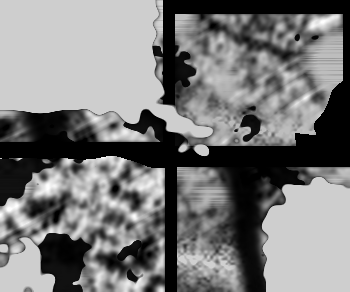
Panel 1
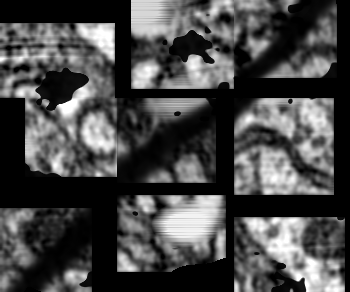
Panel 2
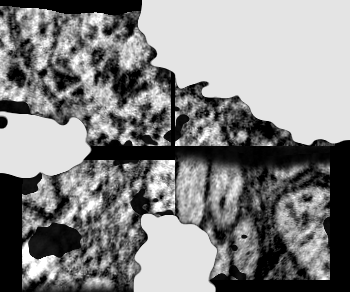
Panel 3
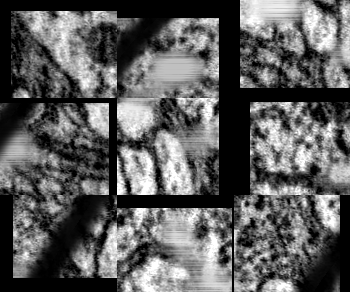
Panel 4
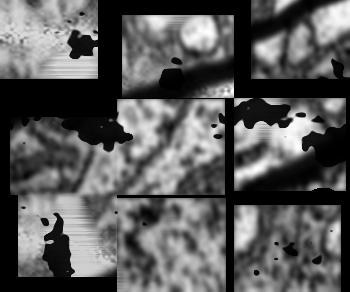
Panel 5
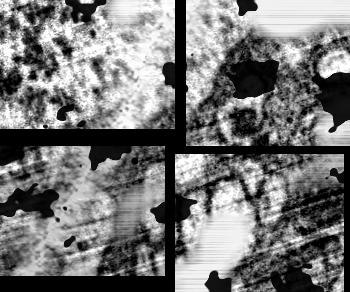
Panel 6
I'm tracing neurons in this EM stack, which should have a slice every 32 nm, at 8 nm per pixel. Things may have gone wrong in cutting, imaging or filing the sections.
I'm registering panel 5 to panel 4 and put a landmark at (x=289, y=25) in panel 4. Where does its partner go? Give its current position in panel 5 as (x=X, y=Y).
(x=300, y=28)

